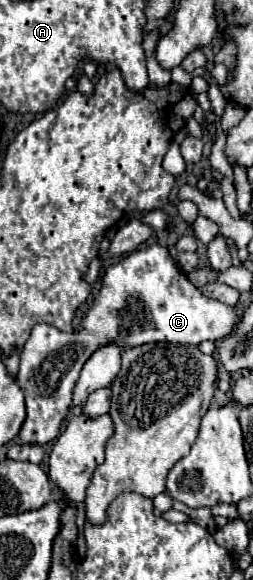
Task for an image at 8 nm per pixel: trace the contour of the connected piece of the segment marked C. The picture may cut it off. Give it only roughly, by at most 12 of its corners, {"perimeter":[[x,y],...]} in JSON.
{"perimeter":[[164,245],[106,267],[80,329],[22,345],[20,441],[58,437],[100,347],[228,337],[200,293]]}

